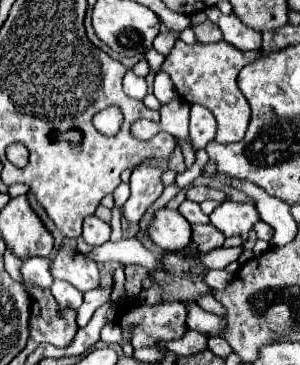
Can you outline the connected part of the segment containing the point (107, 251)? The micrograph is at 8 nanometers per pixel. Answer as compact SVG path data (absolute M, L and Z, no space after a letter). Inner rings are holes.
M134 237L117 242L108 241L101 246L94 247L85 256L99 264L117 261L123 265L140 264L145 268L158 268L160 264L160 253L146 249Z

